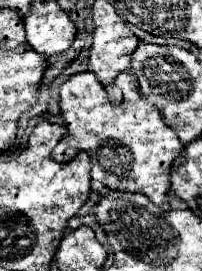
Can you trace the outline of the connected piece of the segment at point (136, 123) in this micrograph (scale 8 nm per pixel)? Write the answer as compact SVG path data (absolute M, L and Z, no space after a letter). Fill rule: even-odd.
M78 72L68 76L60 84L60 116L68 128L68 136L52 150L52 158L58 162L68 162L76 152L84 150L94 158L92 178L108 188L142 192L160 208L170 208L166 194L170 192L170 166L174 158L182 152L184 144L178 140L176 132L168 128L154 104L146 102L134 82L128 82L128 72L122 72L114 86L124 92L120 104L108 100L106 90L92 72Z

